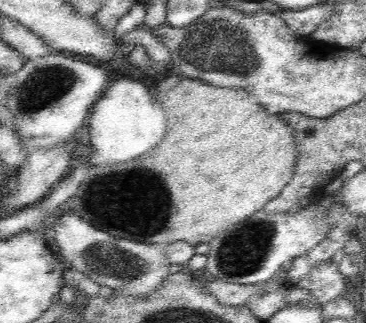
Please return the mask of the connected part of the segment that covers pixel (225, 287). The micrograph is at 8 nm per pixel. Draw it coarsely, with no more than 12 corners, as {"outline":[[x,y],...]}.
{"outline":[[215,279],[206,283],[218,303],[246,306],[263,284]]}

